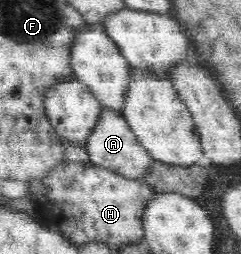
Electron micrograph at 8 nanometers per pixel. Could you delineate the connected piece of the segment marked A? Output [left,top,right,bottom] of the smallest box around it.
[85,109,157,180]

